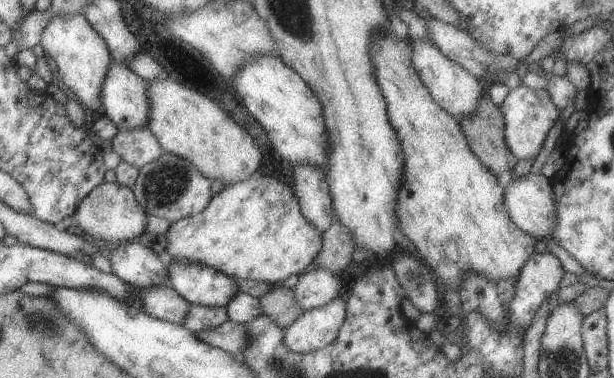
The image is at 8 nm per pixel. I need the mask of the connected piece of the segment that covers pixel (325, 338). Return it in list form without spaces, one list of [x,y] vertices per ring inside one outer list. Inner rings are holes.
[[[332,299],[323,307],[304,310],[286,329],[283,343],[293,353],[317,351],[335,341],[343,325],[346,305],[342,299]]]

